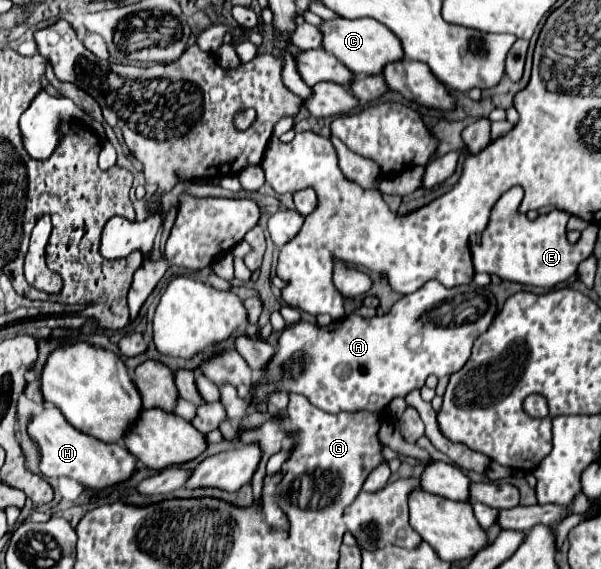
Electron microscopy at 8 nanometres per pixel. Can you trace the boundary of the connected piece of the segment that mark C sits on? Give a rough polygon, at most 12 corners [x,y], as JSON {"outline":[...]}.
{"outline":[[373,18],[327,20],[323,48],[355,76],[405,58]]}

